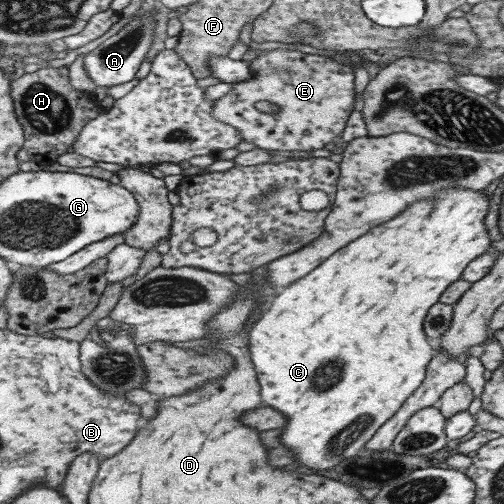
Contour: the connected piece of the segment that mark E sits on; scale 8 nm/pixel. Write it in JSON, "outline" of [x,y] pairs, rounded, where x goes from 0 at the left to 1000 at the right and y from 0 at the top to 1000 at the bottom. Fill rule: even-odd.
{"outline":[[[550,95],[530,99],[524,107],[512,107],[508,115],[496,119],[494,137],[498,137],[498,155],[472,165],[464,163],[458,183],[427,196],[423,214],[419,214],[421,234],[474,258],[478,278],[500,282],[510,294],[534,300],[601,298],[601,302],[609,302],[609,298],[633,298],[649,282],[657,282],[665,270],[675,270],[690,230],[704,210],[700,139],[692,131],[649,111],[601,107],[601,103],[573,99],[573,95]],[[518,198],[546,206],[556,212],[556,218],[546,226],[524,226],[510,220],[502,206],[518,202]]]}

